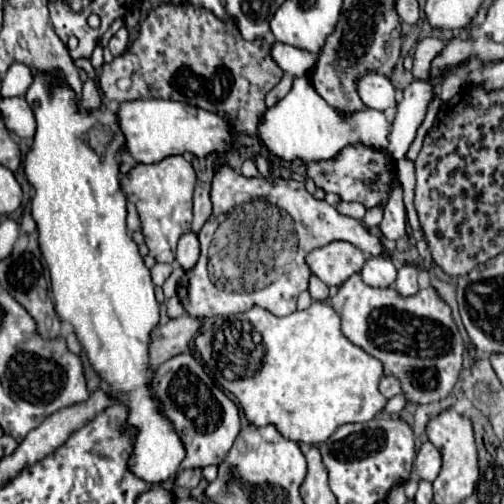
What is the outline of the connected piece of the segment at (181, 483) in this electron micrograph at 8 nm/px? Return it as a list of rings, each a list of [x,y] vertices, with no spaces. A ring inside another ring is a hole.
[[[183,469],[183,471],[179,473],[179,479],[177,479],[175,485],[177,485],[177,487],[183,487],[183,489],[193,489],[193,487],[199,485],[201,477],[203,477],[201,469]]]

